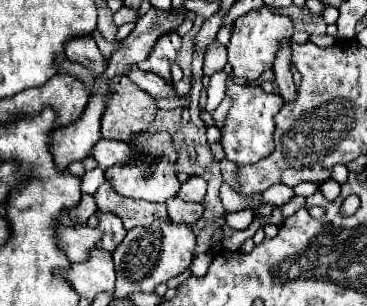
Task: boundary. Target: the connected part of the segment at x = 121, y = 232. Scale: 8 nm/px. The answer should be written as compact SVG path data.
M99 212L99 230L103 232L103 238L99 240L97 248L103 248L107 252L115 252L115 248L123 242L127 230L123 228L123 222L115 214L103 214Z

